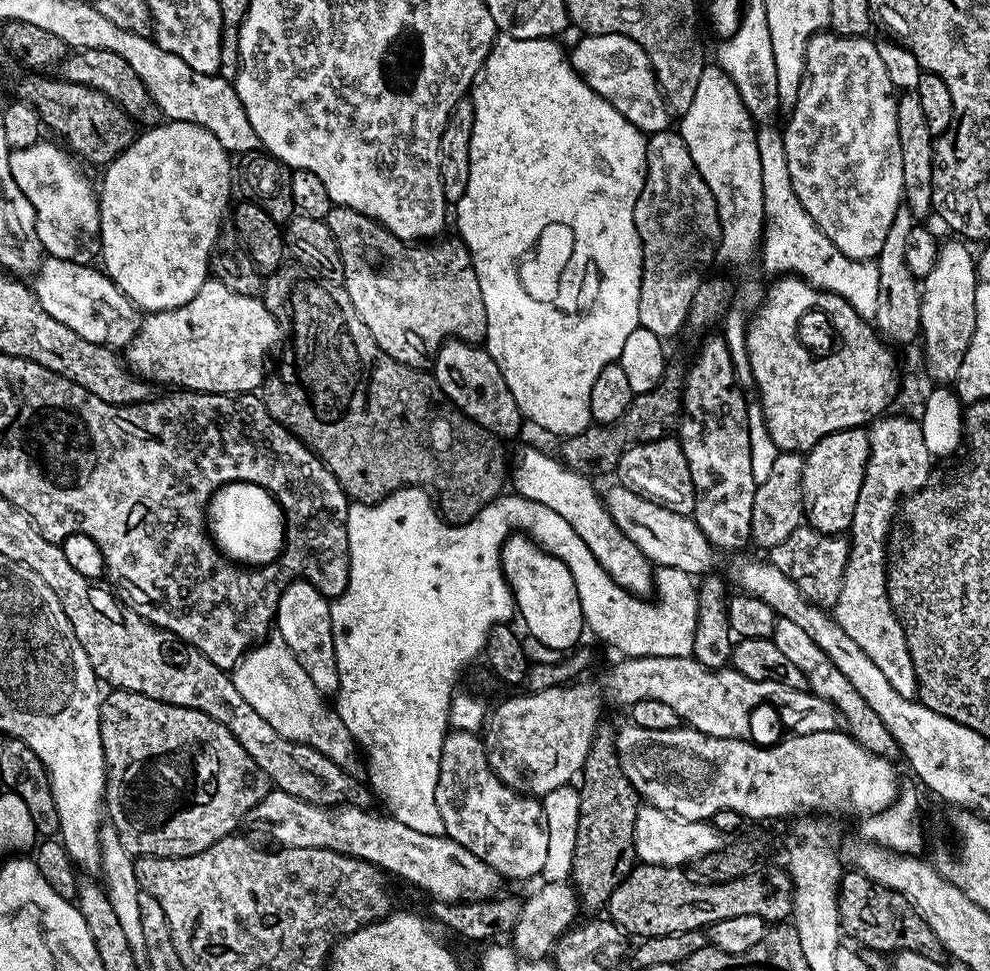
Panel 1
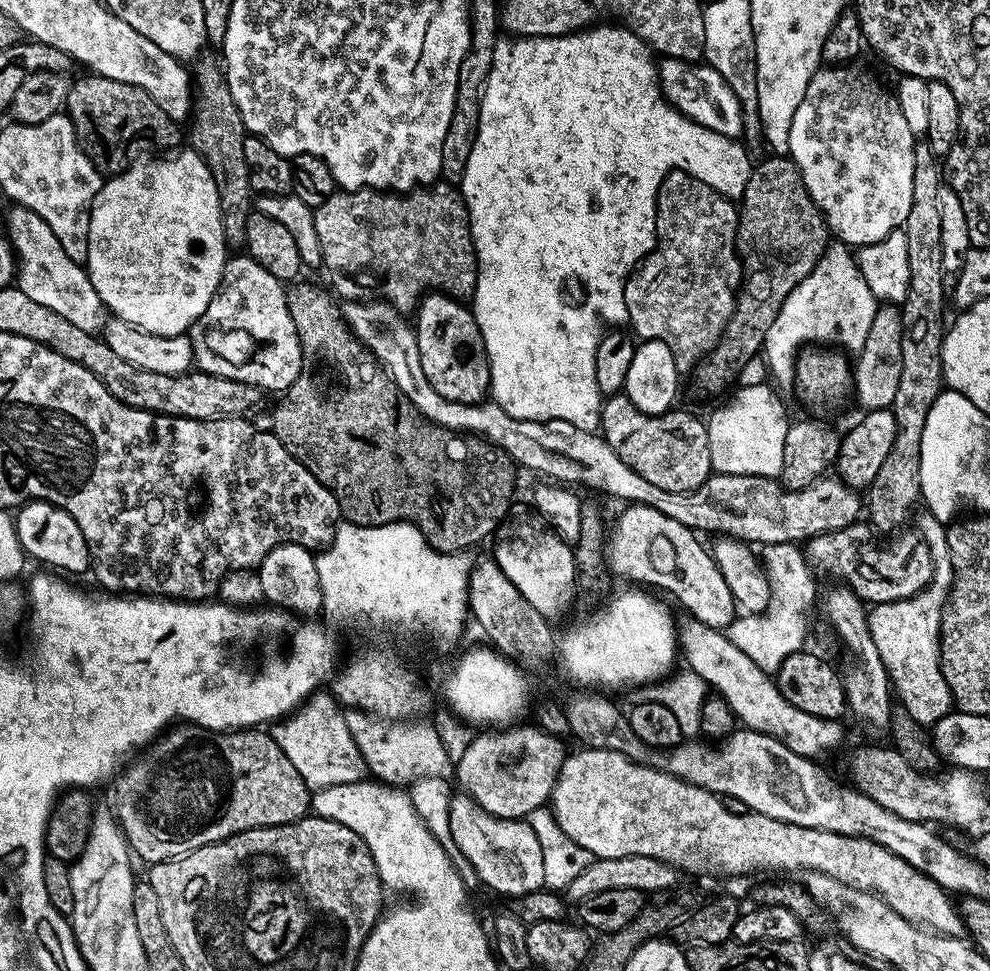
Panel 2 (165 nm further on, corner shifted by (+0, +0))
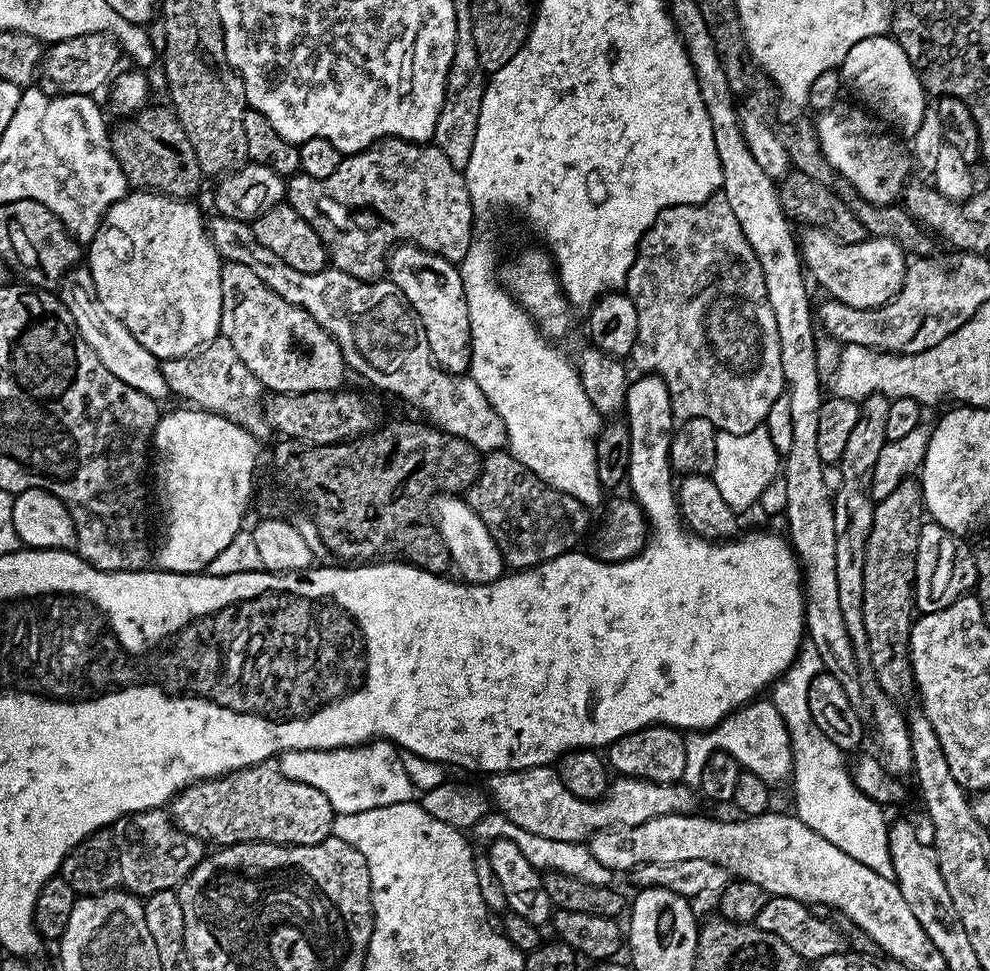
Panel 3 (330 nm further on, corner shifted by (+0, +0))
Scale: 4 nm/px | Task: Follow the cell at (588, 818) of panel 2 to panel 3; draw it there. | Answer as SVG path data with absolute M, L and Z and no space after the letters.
M555 767L523 768L517 772L497 772L487 777L487 795L495 811L523 830L558 842L584 842L603 828L638 826L650 818L675 812L691 813L693 789L684 784L655 784L633 776L616 776L599 800L574 798L558 778Z

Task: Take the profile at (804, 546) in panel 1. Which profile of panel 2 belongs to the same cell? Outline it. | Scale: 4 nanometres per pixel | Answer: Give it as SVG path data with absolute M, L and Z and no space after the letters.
M857 522L842 530L812 537L803 545L802 551L813 573L821 577L833 576L836 579L833 581L849 588L865 605L889 604L918 595L934 580L930 550L919 535L899 536L893 544L879 544L873 529L867 523Z

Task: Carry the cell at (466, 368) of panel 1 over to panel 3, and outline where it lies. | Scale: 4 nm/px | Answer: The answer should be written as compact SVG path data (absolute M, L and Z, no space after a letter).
M407 242L397 243L391 249L386 260L386 268L387 264L387 279L391 280L394 286L398 286L402 294L406 294L406 302L410 302L418 318L422 318L422 326L426 330L426 342L430 346L430 354L436 360L437 366L443 372L449 372L451 376L465 375L472 367L472 339L470 338L470 314L466 310L466 294L459 267L438 254L427 252L418 245Z

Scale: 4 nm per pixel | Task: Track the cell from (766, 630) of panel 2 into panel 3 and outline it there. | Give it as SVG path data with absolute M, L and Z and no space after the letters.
M804 642L796 660L770 688L771 702L782 716L792 747L790 783L796 795L794 815L810 826L810 830L822 834L826 842L838 846L842 854L850 854L850 858L862 862L862 866L870 866L874 874L890 880L894 877L894 866L890 862L889 821L884 820L884 808L855 785L853 773L844 766L845 753L818 730L818 722L814 722L814 714L810 714L810 686L823 671L824 663L818 650L810 642Z

